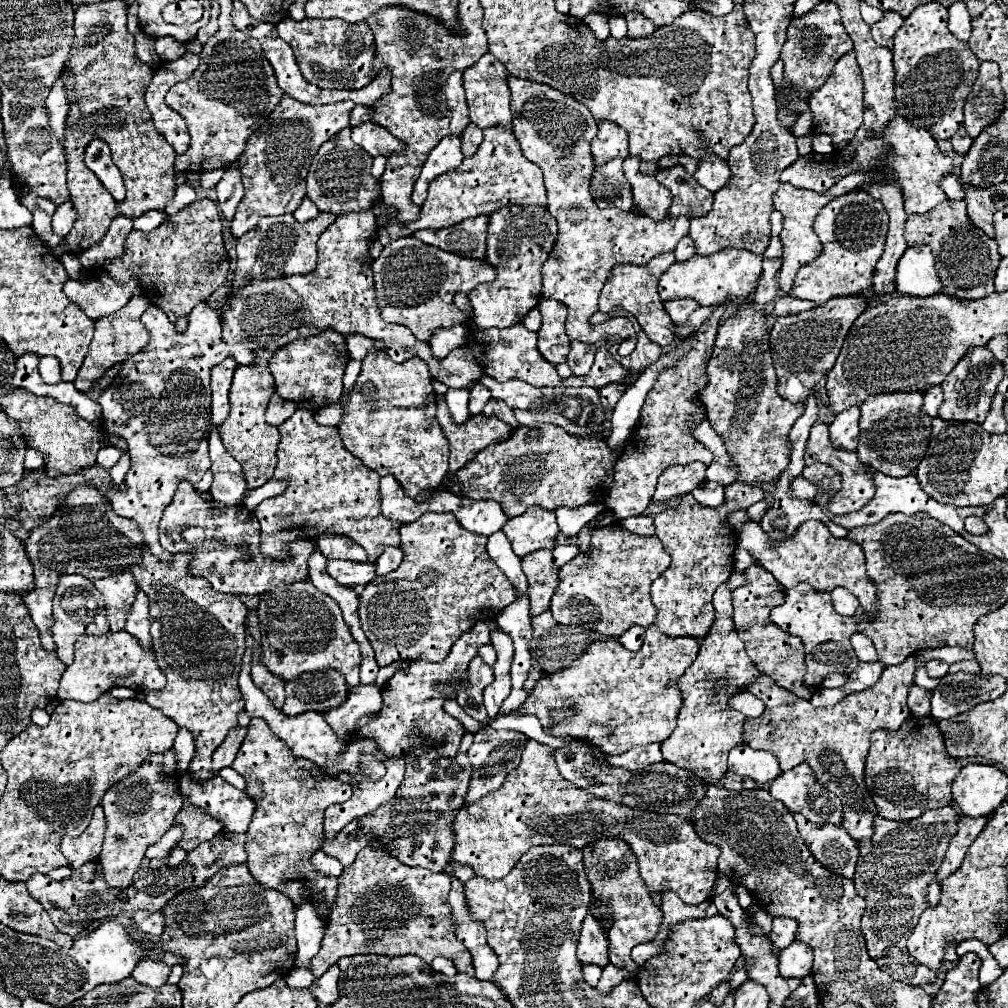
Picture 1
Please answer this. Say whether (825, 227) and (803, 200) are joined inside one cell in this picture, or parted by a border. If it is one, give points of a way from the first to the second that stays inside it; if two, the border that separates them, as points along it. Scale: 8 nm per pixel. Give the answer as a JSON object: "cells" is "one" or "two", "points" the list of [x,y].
{"cells":"two","points":[[808,263],[811,263],[822,252],[822,243],[820,243],[818,235],[813,230],[815,218],[830,201],[848,193]]}

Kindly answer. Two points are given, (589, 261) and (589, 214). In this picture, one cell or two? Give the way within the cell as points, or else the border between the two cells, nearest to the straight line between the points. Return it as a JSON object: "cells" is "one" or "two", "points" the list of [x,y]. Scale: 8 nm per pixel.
{"cells":"one","points":[[590,246],[602,222]]}

